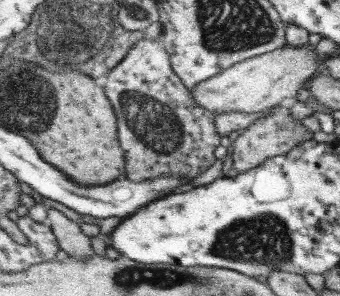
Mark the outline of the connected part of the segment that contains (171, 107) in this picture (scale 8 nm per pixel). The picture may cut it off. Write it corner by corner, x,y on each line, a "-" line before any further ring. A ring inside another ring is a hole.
162,39
140,41
107,78
105,89
119,116
120,138
128,153
127,178
144,182
163,174
173,174
194,179
194,176
206,172
216,162
214,150
220,145
221,138
215,126
216,115
199,106
191,97
190,91
171,66
170,55

